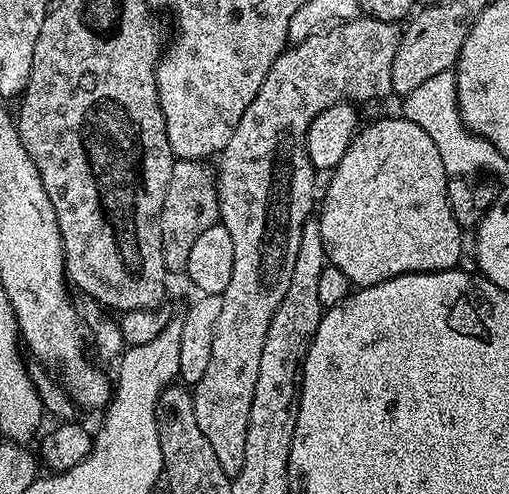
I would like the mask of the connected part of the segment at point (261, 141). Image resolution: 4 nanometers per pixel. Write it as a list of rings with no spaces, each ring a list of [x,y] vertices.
[[[357,17],[355,19],[345,19],[327,29],[321,29],[315,35],[306,37],[302,42],[289,46],[270,65],[270,73],[266,73],[266,81],[262,81],[262,89],[250,101],[246,113],[242,113],[242,121],[234,129],[234,137],[230,137],[228,144],[223,151],[219,152],[220,171],[218,167],[218,194],[219,194],[219,222],[224,224],[226,229],[230,229],[230,238],[234,241],[234,273],[230,273],[230,285],[226,285],[222,295],[222,313],[218,313],[218,325],[214,325],[214,345],[210,349],[210,365],[206,365],[206,377],[194,385],[192,404],[194,405],[194,417],[198,417],[198,425],[202,429],[202,437],[210,441],[210,446],[214,448],[214,454],[218,457],[218,462],[222,464],[222,469],[226,473],[235,477],[242,473],[242,461],[246,461],[246,429],[250,421],[250,401],[254,401],[254,385],[258,381],[258,361],[262,361],[262,345],[266,345],[266,329],[270,329],[270,321],[290,286],[290,276],[294,273],[294,257],[298,257],[298,241],[302,241],[302,229],[304,224],[309,222],[311,213],[314,211],[314,199],[312,194],[316,191],[316,178],[318,172],[312,166],[310,157],[306,153],[306,129],[310,129],[310,121],[322,113],[322,109],[330,109],[330,105],[342,103],[345,100],[357,101],[356,99],[384,99],[392,95],[392,82],[390,81],[390,68],[394,66],[394,53],[398,53],[400,44],[401,28],[395,23],[378,21],[367,17]]]

